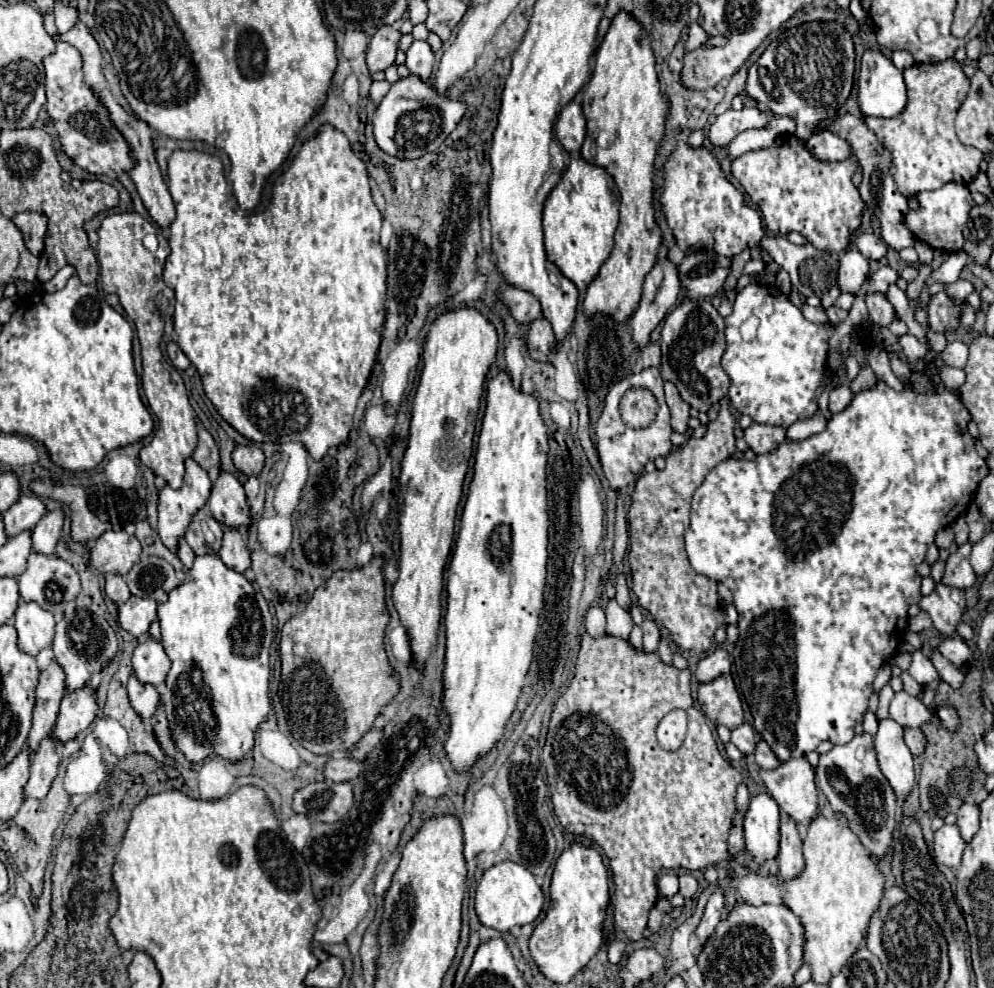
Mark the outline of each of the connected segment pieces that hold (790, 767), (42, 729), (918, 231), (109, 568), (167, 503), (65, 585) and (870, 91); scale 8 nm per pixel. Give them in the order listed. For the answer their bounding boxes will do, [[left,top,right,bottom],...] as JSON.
[[759,757,817,825],[27,659,65,755],[905,183,975,253],[91,531,141,575],[157,459,213,551],[19,551,81,615],[859,49,905,117]]

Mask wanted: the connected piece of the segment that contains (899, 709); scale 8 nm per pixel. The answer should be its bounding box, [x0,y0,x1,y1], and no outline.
[889,691,933,729]

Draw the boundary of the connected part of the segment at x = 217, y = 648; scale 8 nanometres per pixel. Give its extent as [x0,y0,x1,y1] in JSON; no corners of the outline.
[159,555,273,765]

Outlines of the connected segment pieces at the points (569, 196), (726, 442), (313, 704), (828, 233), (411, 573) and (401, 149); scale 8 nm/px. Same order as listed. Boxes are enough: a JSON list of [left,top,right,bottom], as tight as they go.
[[543,159,619,289],[629,405,735,653],[279,555,401,755],[731,135,863,253],[393,307,497,667],[373,75,469,159]]

